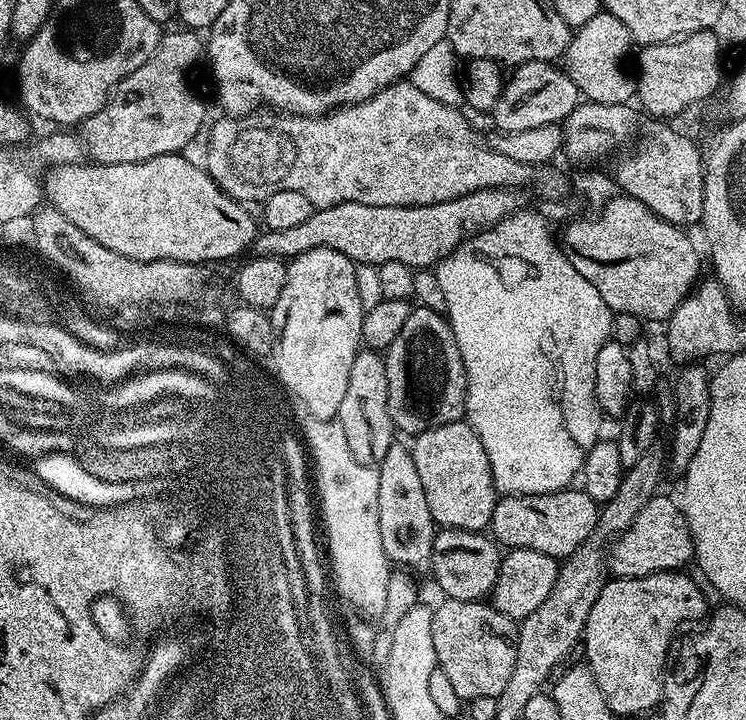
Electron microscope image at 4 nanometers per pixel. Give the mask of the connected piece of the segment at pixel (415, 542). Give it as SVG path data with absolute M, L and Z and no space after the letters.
M392 443L390 450L386 450L386 458L382 458L382 462L376 468L376 473L378 474L378 530L382 533L382 550L386 550L389 561L401 569L427 569L432 563L438 525L430 514L430 506L426 506L426 493L422 490L418 470L414 467L411 447L407 443Z

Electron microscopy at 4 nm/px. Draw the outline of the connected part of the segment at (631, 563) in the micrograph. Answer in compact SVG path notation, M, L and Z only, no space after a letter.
M665 494L650 498L646 506L634 518L626 531L616 537L610 548L610 572L613 577L625 580L649 576L655 572L675 572L687 569L693 563L692 535L688 529L688 517Z

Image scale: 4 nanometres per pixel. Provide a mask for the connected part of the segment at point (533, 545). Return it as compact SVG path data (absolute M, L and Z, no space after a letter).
M569 486L563 492L547 492L537 496L504 494L494 506L490 532L495 543L505 549L538 550L538 554L550 554L555 560L563 561L574 554L574 550L578 550L586 538L590 538L596 529L600 509L601 505L596 504L590 494L576 486Z

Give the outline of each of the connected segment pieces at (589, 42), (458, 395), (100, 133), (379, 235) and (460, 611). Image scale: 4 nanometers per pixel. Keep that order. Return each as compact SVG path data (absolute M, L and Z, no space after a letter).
M601 10L590 22L572 33L572 41L562 57L562 67L578 86L581 97L594 104L628 104L636 95L636 81L630 71L628 51L634 48L630 30L607 10Z
M423 306L413 307L410 318L406 318L406 322L402 322L402 330L398 330L398 338L394 338L394 342L383 353L384 365L386 366L386 382L388 383L388 409L390 410L390 418L393 425L397 429L400 428L404 432L409 432L409 437L415 438L420 433L430 430L431 428L437 428L443 424L449 424L455 420L464 420L466 413L464 411L464 403L468 397L468 379L466 378L466 370L464 369L464 363L462 362L462 354L458 350L458 342L454 338L452 333L452 326L448 323L447 319L441 313L430 310Z
M179 30L180 32L165 31L160 37L158 50L145 64L138 66L134 74L130 74L111 96L90 118L86 118L82 125L82 144L93 161L97 164L133 164L159 156L170 156L185 151L184 147L195 138L204 124L204 100L192 89L188 75L196 68L199 60L206 56L206 44L200 40L195 31Z
M487 188L430 206L366 206L362 202L342 202L338 206L313 210L306 222L301 222L290 230L261 231L252 243L251 251L256 256L281 260L306 254L306 250L329 248L338 250L338 254L346 254L346 258L350 258L355 265L379 266L386 262L402 262L414 270L428 270L445 260L469 236L476 236L515 212L527 209L529 204L526 193L524 188Z
M441 599L440 605L435 605L432 613L432 637L434 638L434 654L439 668L450 677L450 683L454 685L454 691L460 696L461 701L470 702L474 698L486 698L487 696L498 697L502 694L502 689L506 687L506 682L510 682L510 674L514 674L514 658L516 657L516 634L518 631L517 621L512 620L506 614L502 614L497 608L493 608L491 603L478 600L450 600Z

